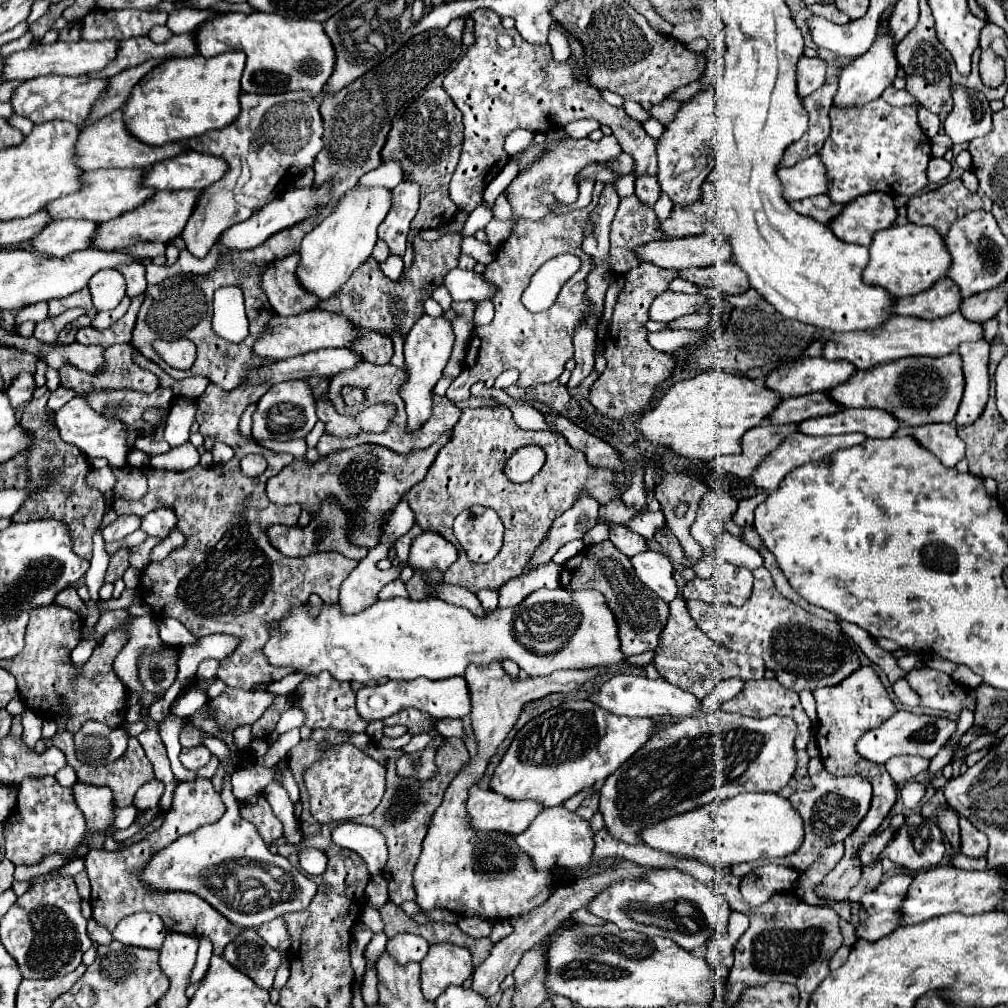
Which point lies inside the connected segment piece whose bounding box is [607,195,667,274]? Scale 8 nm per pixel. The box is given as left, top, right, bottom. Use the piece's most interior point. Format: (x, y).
(635, 224)

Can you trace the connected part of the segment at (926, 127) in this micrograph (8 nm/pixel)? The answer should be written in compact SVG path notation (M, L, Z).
M923 105L919 108L919 123L927 137L933 138L939 133L941 122L938 115L928 111Z

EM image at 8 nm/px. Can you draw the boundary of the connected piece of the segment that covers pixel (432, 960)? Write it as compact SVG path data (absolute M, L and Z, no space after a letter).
M451 943L431 945L427 957L421 961L421 989L423 989L425 999L435 1001L449 985L461 985L471 973L473 973L473 965L471 965L469 949L457 947Z

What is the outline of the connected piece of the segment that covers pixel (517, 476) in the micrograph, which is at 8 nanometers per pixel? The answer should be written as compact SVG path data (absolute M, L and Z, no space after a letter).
M527 445L523 449L517 449L508 459L504 473L513 483L525 483L537 475L543 463L545 463L545 453L537 445Z

